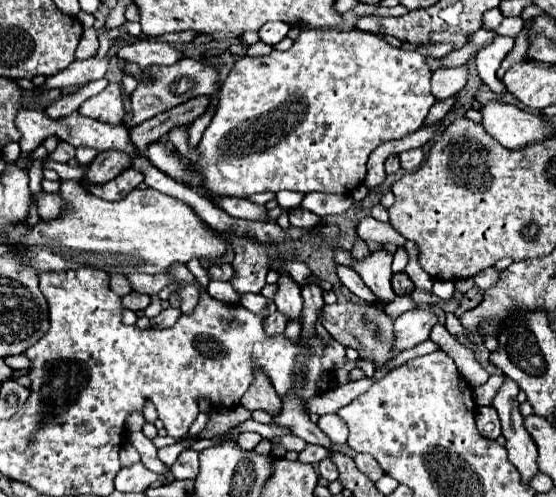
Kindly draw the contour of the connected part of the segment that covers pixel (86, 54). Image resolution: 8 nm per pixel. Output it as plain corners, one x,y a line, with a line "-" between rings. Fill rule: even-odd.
89,27
89,29
83,31
83,37
81,37
81,43
79,43
79,47
77,47
75,57
77,57
77,59
89,59
89,57
95,57
95,55
97,55
97,49
99,49
97,31
95,31
93,27

